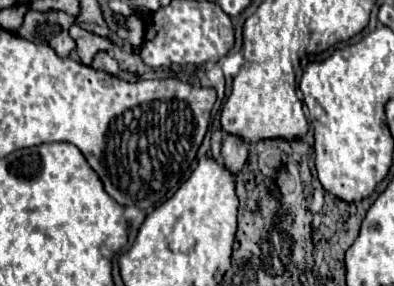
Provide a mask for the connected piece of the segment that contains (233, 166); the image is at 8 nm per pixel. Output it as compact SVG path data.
M226 136L222 142L222 162L232 170L232 174L240 174L248 156L248 144L236 136Z

